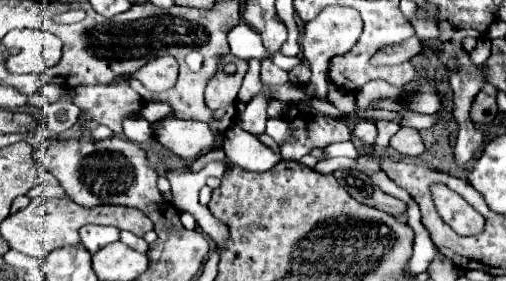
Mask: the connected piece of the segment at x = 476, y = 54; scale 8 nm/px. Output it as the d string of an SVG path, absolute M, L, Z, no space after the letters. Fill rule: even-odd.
M482 38L482 40L478 40L478 46L470 52L470 58L472 58L474 64L480 66L488 56L490 56L490 40Z

